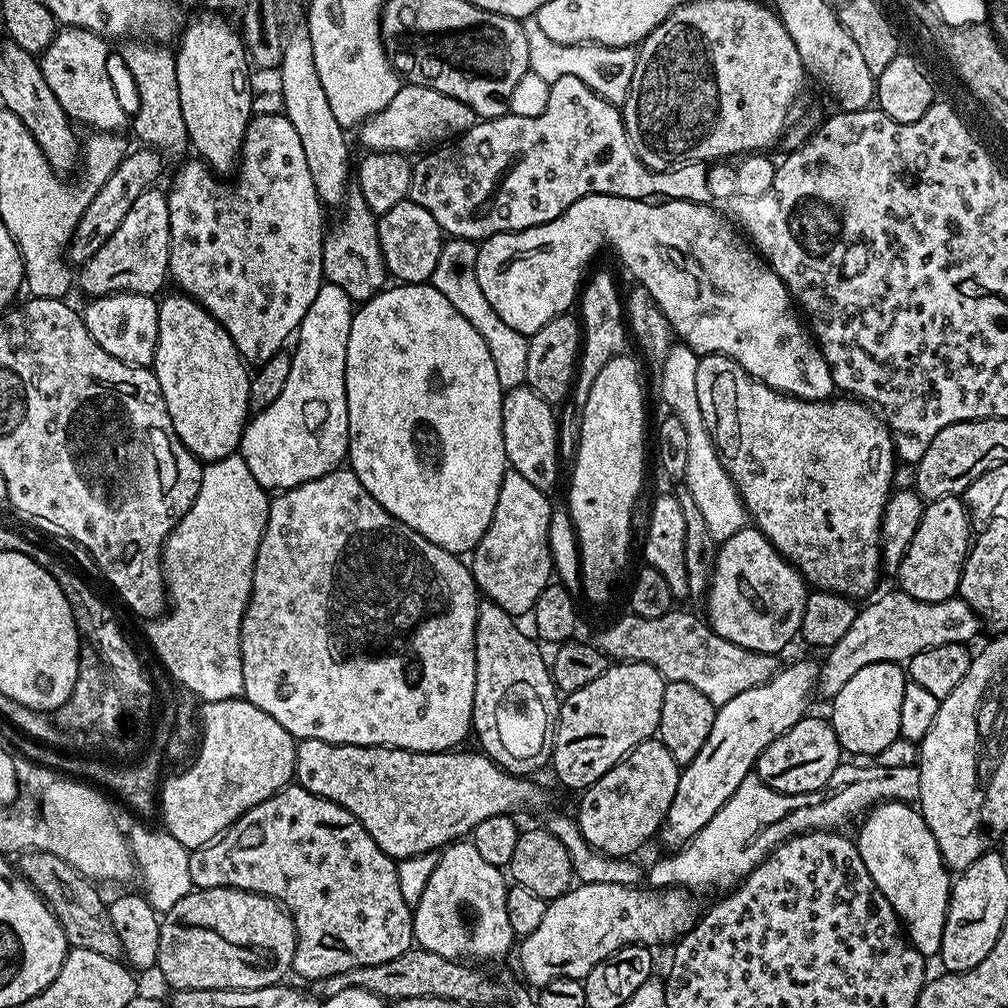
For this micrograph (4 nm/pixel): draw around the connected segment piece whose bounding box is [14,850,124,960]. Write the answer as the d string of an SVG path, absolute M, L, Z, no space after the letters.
M29 850L19 853L14 864L25 882L42 897L49 910L58 918L69 948L94 950L94 954L102 954L102 958L111 960L123 957L122 942L118 942L118 930L114 930L114 922L110 922L108 904L100 897L100 892L96 889L99 887L93 881L58 854L49 852Z

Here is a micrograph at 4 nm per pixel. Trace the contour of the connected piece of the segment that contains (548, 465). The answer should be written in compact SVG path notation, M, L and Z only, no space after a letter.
M521 386L509 388L504 393L502 406L502 434L506 446L506 458L511 471L522 474L538 490L551 493L560 476L560 437L558 416L553 405L545 402L533 388Z

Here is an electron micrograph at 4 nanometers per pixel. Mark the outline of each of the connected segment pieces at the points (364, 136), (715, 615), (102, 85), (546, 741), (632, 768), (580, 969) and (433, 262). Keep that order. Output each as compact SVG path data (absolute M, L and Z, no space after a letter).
M405 83L389 106L359 125L360 142L373 152L426 152L459 139L477 123L476 112L464 102L429 87Z
M746 526L721 541L712 587L706 597L709 608L706 619L718 635L738 646L746 646L755 652L780 654L792 639L797 639L808 594L806 582L795 565L788 563L758 528Z
M64 26L57 31L39 62L42 78L54 90L54 98L58 98L69 120L77 125L89 124L92 130L119 133L120 127L129 123L130 116L124 113L120 96L108 77L108 44L105 37L90 30Z
M491 602L480 604L480 609L476 615L476 633L474 634L474 650L476 651L476 681L474 682L474 706L472 707L472 727L474 736L480 739L479 747L485 756L504 769L511 772L513 776L527 777L529 774L536 774L540 767L547 765L552 758L552 738L556 730L556 720L560 716L560 705L562 703L561 693L556 690L556 683L552 680L552 670L546 656L540 653L541 645L537 643L531 635L528 636L519 628L517 621L502 606Z
M659 738L643 740L633 752L629 752L598 782L583 789L580 813L574 819L579 824L586 842L607 857L631 857L648 839L659 833L670 802L674 802L674 790L678 790L681 765L670 758L670 750Z
M610 882L577 883L551 901L538 930L519 941L520 968L529 981L524 980L532 986L554 982L554 978L583 980L598 962L627 944L656 946L659 940L675 941L697 922L692 896L691 891L679 886L659 892Z
M409 198L398 202L398 206L393 206L391 210L379 213L376 225L378 242L389 277L401 284L423 284L431 281L434 266L438 266L438 254L446 239L438 222L434 222L434 214Z

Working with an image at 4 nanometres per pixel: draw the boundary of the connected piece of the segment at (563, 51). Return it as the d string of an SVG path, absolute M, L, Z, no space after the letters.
M535 18L525 19L523 26L530 50L528 66L533 77L536 75L545 82L567 76L582 78L582 82L586 82L586 86L604 100L617 106L624 105L626 94L630 90L630 78L634 78L637 53L635 47L607 48L601 44L559 44L546 38L546 33L543 32L542 26L538 26Z

